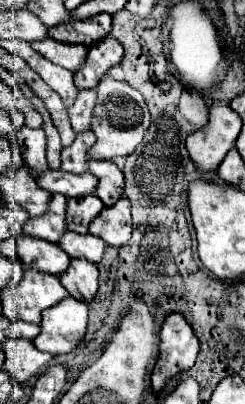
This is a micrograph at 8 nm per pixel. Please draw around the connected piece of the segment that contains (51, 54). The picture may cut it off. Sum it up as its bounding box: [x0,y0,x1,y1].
[32,38,88,72]

